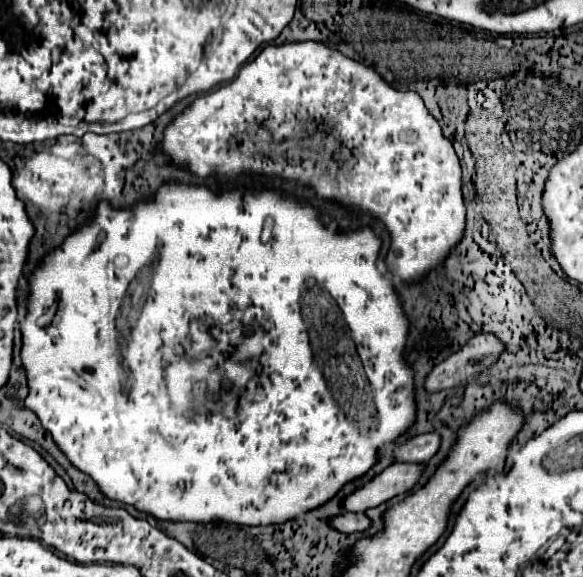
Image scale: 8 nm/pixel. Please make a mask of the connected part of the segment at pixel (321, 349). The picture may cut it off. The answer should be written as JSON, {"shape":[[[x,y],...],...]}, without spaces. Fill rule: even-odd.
{"shape":[[[162,184],[154,200],[136,204],[136,208],[132,210],[116,210],[110,204],[102,202],[98,204],[94,220],[68,236],[56,252],[46,256],[46,260],[30,278],[28,316],[22,322],[22,364],[28,372],[30,386],[26,406],[36,412],[42,426],[50,432],[58,448],[68,456],[68,460],[98,482],[104,496],[120,500],[124,504],[132,504],[140,512],[152,514],[154,518],[188,522],[234,522],[246,526],[266,526],[292,520],[306,510],[318,508],[320,504],[330,500],[346,482],[368,472],[378,460],[378,450],[390,446],[414,422],[414,376],[404,364],[402,356],[408,322],[390,282],[378,268],[378,250],[380,238],[368,228],[354,230],[350,234],[338,234],[334,228],[322,226],[322,222],[318,220],[318,210],[314,210],[310,204],[300,204],[296,198],[282,192],[249,190],[242,184],[220,191],[210,190],[206,186]],[[266,218],[272,218],[274,226],[272,238],[268,242],[262,242],[260,234]],[[250,306],[256,307],[250,317],[266,326],[270,340],[266,352],[260,356],[260,362],[264,366],[262,376],[252,376],[237,394],[240,408],[237,410],[236,420],[220,416],[220,412],[210,412],[208,416],[198,416],[194,420],[178,416],[172,410],[162,368],[189,357],[190,322],[210,316],[216,324],[216,344],[212,348],[212,354],[208,356],[232,356],[234,346],[228,340],[232,310],[244,310]]]}

